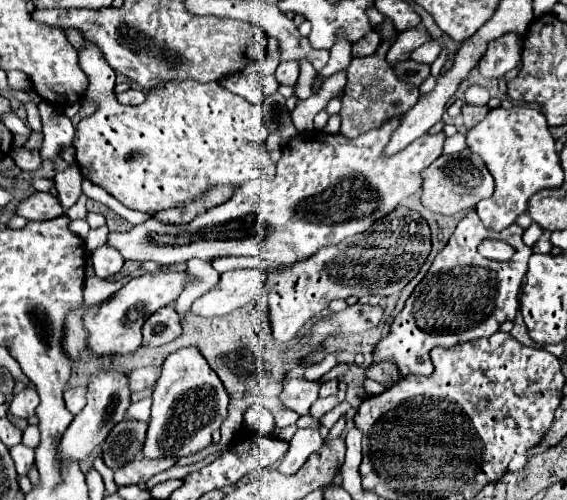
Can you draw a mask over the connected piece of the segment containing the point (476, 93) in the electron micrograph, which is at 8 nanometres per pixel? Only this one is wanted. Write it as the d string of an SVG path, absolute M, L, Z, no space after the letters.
M469 85L465 91L465 101L471 105L487 105L489 91L481 85Z

